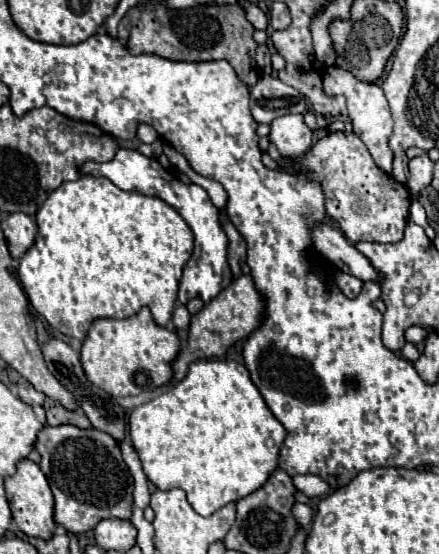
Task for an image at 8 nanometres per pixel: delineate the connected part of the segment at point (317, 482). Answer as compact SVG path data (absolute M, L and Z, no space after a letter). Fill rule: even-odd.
M306 474L306 476L294 476L292 480L294 480L296 490L304 492L308 498L312 498L312 496L328 496L328 494L334 492L332 488L326 488L326 482L322 478L318 478L318 476Z

